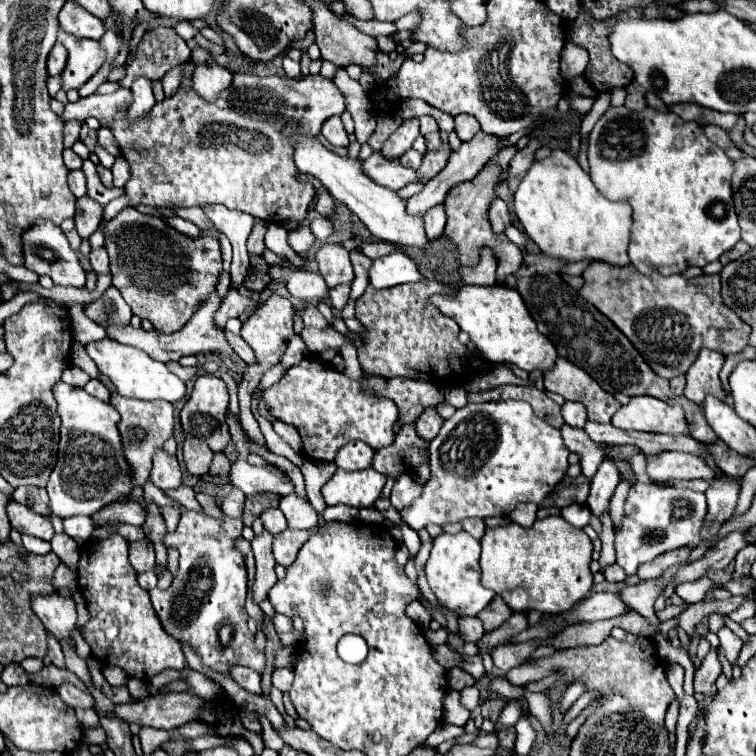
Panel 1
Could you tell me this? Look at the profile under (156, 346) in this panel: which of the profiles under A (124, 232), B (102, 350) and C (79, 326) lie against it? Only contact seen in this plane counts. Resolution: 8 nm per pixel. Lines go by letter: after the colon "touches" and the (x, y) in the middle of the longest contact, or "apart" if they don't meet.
A: touches (186, 323)
B: touches (137, 349)
C: touches (106, 332)

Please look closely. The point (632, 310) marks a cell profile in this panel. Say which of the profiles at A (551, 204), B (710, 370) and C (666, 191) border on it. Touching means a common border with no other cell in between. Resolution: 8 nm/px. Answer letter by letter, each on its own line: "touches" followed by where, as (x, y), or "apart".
A: touches (610, 263)
B: touches (707, 349)
C: touches (641, 272)

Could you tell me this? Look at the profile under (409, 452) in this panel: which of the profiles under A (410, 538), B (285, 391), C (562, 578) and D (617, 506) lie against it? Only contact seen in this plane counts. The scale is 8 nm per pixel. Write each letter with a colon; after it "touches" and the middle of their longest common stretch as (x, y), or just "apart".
A: apart
B: touches (388, 445)
C: apart
D: apart

